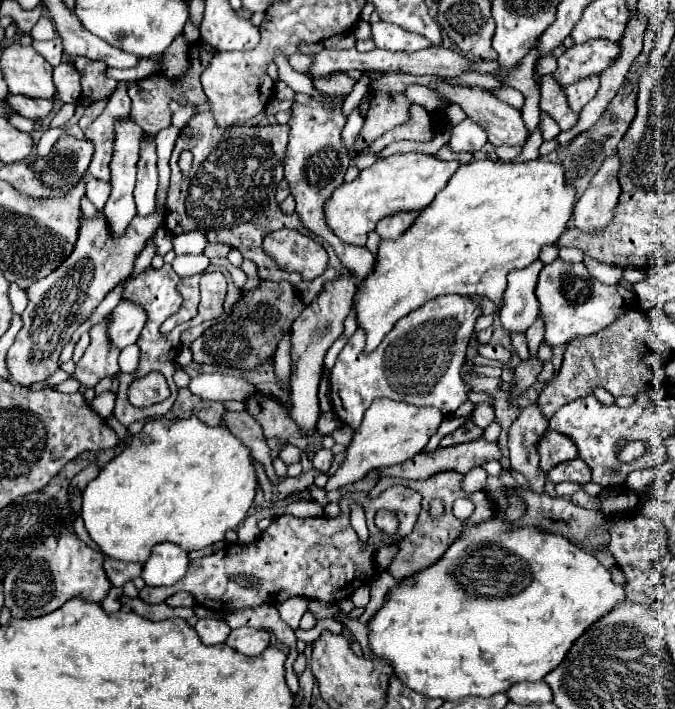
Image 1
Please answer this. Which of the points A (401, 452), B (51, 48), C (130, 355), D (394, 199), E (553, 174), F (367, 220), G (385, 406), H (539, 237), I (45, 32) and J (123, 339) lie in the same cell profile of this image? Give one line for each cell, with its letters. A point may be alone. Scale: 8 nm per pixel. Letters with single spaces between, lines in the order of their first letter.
A G
B
C
D F
E H
I
J

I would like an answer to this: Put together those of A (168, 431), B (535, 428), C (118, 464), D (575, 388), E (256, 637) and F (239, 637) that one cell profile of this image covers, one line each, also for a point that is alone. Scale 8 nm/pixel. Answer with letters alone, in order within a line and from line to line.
A C
B
D
E F

